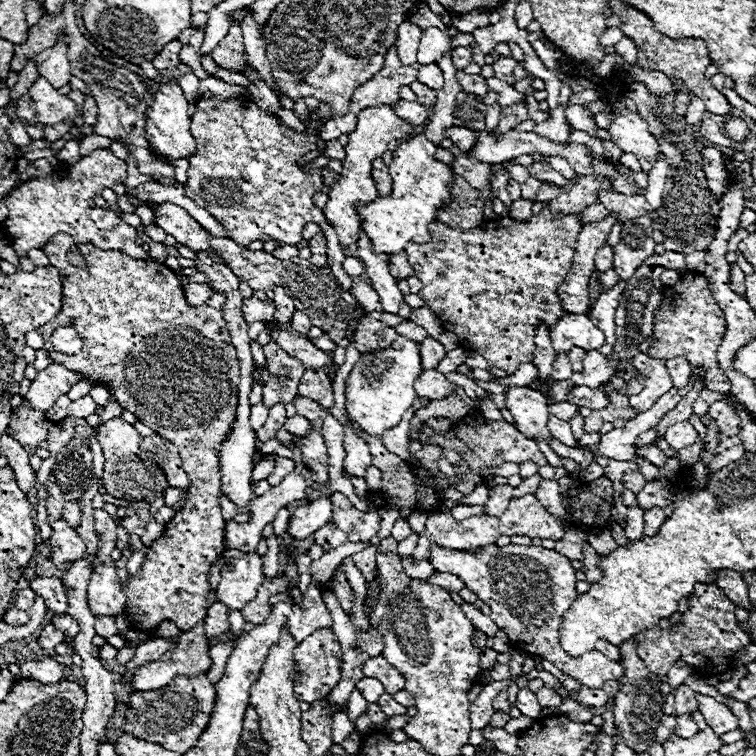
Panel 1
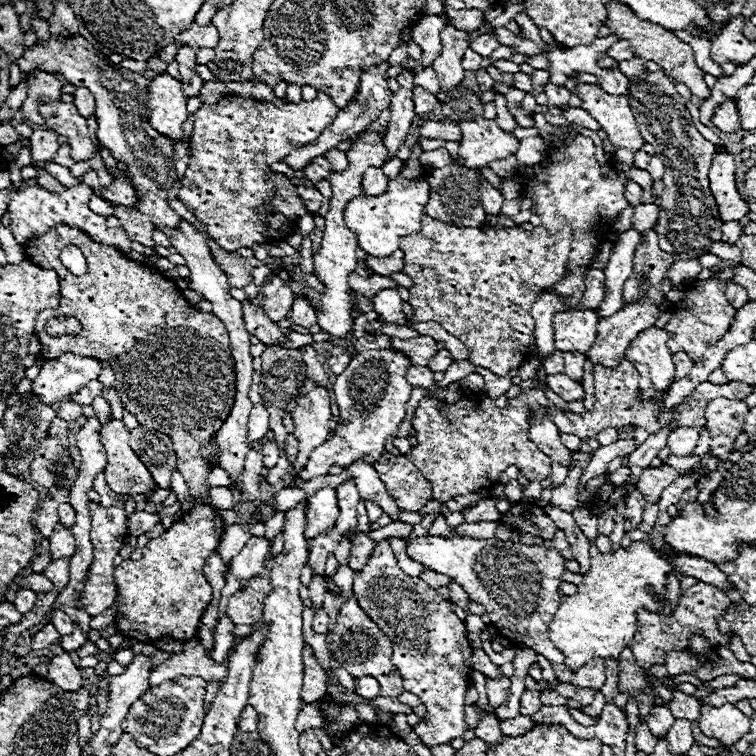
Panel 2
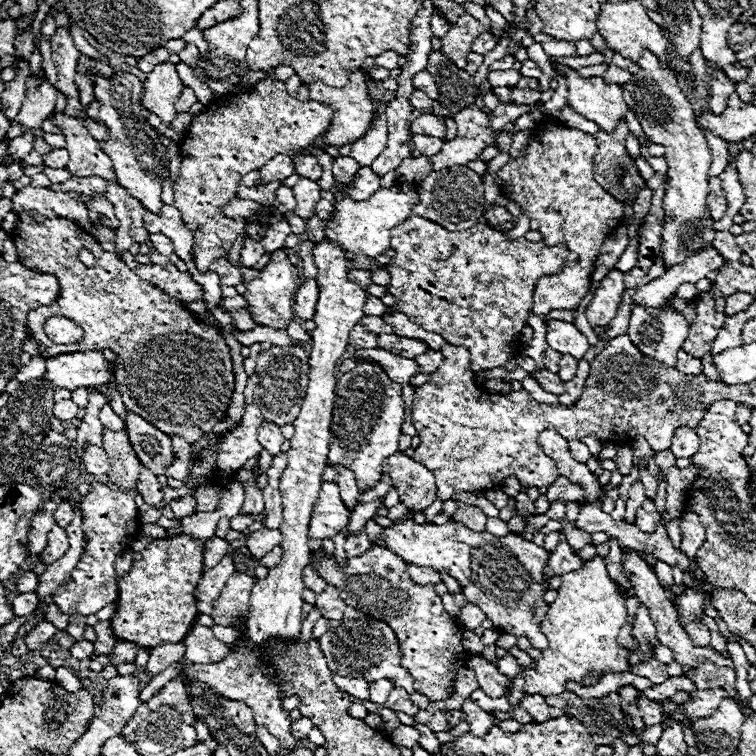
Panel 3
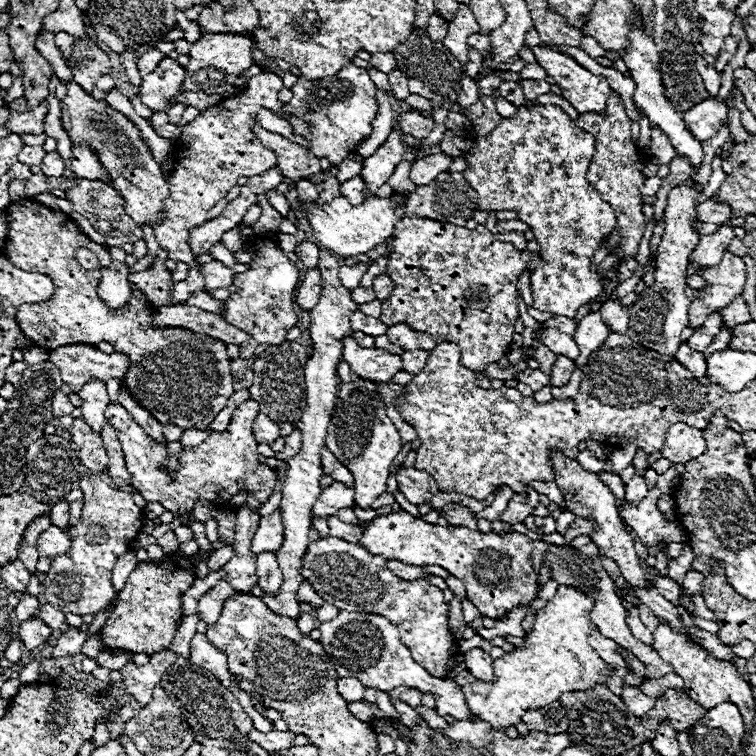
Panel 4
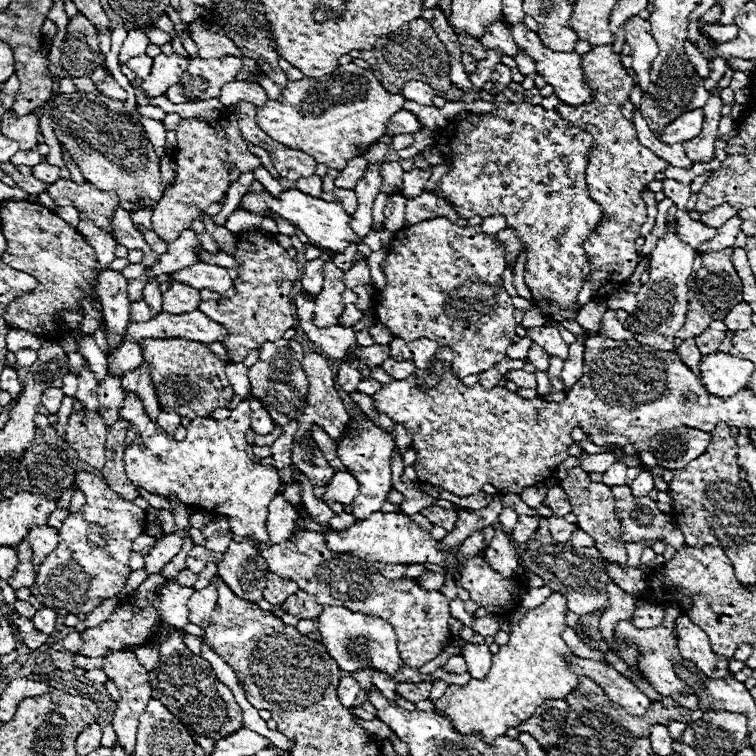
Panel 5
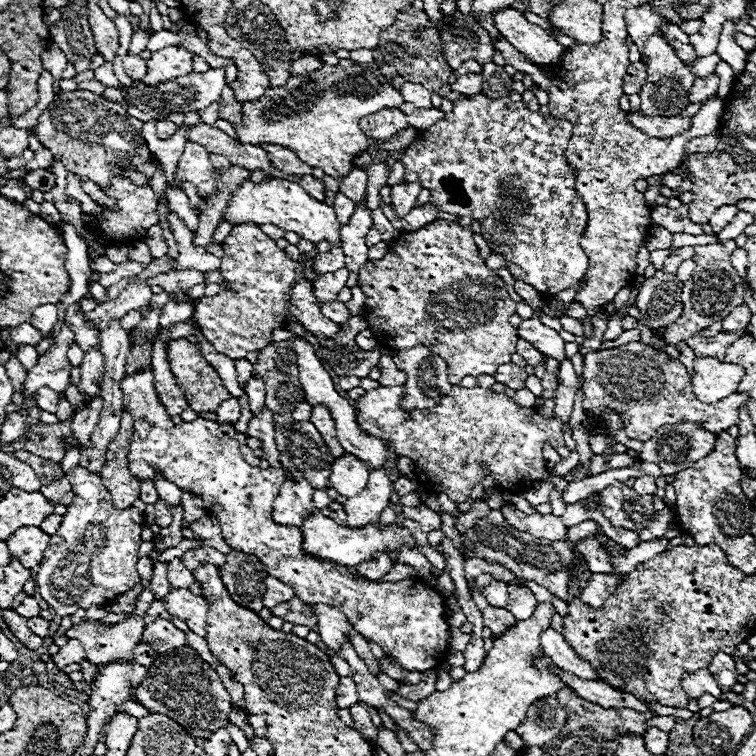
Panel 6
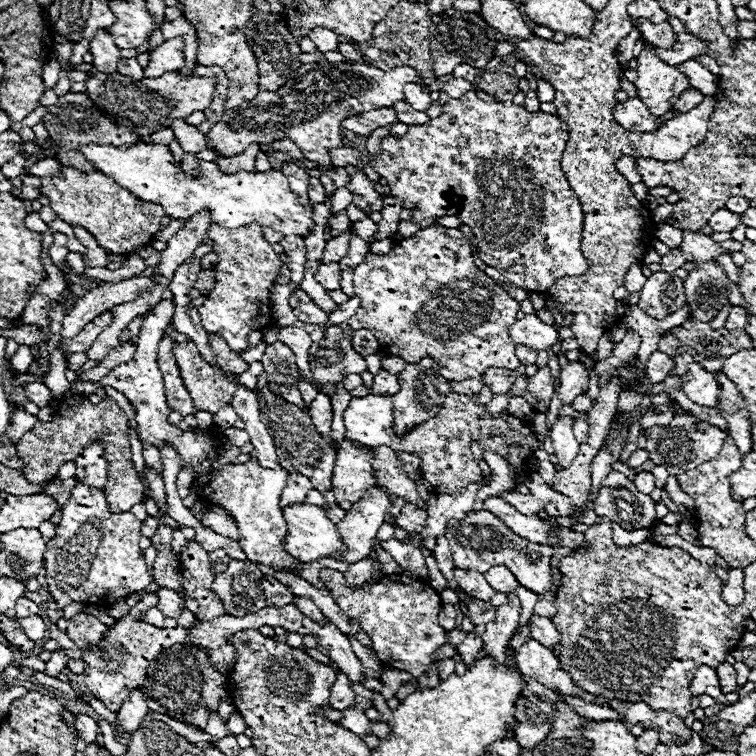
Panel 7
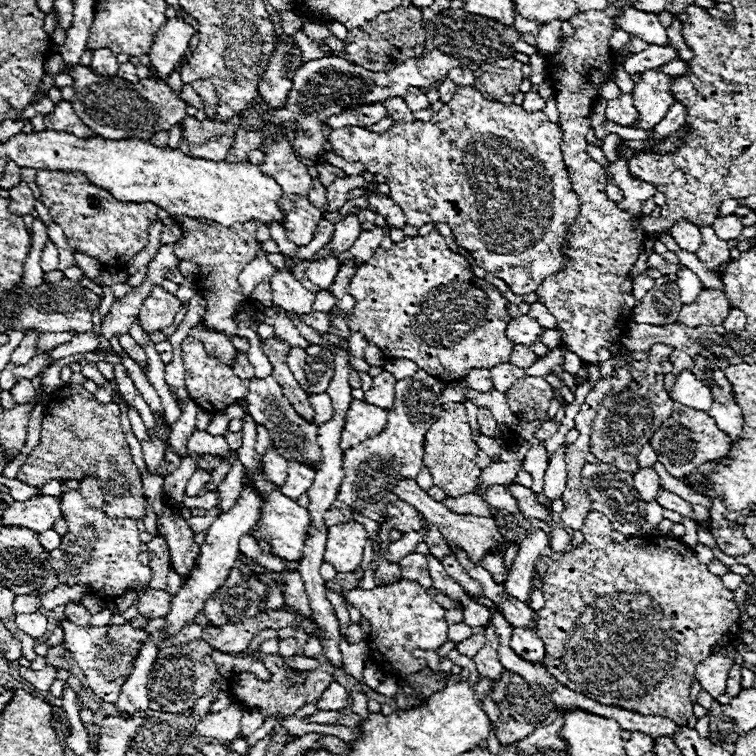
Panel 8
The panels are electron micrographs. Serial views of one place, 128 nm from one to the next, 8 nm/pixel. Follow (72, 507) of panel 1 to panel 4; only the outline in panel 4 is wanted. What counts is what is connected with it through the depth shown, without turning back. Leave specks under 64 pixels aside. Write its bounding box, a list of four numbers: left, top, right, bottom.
[50,500,70,528]

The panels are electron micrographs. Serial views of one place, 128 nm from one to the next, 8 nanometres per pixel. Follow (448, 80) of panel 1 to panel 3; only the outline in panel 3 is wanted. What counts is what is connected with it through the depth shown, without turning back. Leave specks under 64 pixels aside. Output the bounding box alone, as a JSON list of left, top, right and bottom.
[442,14,484,70]

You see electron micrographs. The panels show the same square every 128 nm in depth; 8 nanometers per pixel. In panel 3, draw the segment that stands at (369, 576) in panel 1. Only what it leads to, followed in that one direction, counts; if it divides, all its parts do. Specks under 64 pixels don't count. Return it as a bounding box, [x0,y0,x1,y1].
[346,532,372,558]

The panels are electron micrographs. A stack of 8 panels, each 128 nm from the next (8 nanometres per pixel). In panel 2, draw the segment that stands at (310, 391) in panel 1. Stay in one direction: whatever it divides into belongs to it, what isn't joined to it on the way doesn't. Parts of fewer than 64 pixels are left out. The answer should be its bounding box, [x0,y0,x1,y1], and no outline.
[300,346,330,388]

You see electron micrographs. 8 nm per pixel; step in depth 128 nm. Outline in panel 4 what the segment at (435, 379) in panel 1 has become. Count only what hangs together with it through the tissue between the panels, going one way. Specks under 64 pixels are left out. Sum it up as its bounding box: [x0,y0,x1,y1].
[342,336,402,382]

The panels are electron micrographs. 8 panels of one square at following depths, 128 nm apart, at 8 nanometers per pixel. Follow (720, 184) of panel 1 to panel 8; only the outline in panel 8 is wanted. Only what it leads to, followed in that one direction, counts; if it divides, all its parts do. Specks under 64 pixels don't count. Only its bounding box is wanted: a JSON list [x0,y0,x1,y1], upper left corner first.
[712,214,744,240]

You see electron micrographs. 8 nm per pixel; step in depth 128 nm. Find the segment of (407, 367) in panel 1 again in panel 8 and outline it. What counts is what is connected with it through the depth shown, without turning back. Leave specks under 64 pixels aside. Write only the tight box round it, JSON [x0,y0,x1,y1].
[324,520,368,572]

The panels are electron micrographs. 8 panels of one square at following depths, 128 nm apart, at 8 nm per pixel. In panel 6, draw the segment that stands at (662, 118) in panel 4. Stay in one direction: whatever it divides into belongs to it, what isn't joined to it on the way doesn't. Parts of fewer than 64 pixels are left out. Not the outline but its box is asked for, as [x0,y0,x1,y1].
[624,4,660,54]

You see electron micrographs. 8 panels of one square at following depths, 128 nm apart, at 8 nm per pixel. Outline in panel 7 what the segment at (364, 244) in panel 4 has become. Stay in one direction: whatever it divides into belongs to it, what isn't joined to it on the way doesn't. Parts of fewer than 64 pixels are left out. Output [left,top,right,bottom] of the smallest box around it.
[82,142,314,236]

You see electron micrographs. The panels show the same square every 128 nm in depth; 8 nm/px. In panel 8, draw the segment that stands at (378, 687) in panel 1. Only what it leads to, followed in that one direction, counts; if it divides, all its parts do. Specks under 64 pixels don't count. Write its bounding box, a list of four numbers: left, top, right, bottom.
[316,682,350,710]

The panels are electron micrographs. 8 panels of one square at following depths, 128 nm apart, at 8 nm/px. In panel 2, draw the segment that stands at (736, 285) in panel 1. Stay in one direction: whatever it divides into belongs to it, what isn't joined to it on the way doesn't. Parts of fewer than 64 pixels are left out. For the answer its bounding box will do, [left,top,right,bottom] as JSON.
[726,280,748,310]

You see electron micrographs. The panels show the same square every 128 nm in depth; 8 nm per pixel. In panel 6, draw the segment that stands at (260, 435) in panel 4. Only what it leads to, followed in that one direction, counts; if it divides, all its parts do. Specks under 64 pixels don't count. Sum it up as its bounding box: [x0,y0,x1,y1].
[246,378,264,416]

